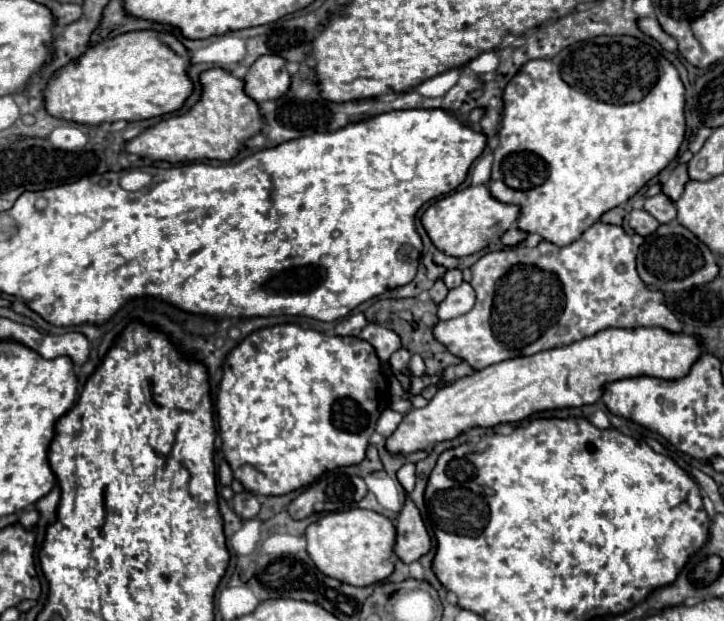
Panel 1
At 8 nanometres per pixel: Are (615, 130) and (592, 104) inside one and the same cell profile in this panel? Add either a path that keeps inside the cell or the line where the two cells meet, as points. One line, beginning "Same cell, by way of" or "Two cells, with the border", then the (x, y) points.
Same cell, by way of (611, 116)

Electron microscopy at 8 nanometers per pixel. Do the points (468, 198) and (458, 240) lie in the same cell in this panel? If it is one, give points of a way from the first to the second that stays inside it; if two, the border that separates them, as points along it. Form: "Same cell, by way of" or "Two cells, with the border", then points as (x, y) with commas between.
Same cell, by way of (457, 220)

